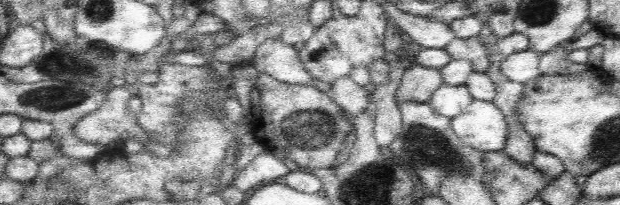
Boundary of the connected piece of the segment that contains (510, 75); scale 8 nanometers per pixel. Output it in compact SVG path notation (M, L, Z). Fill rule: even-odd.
M527 49L503 57L500 70L507 79L524 84L541 74L538 68L539 60L540 53Z

